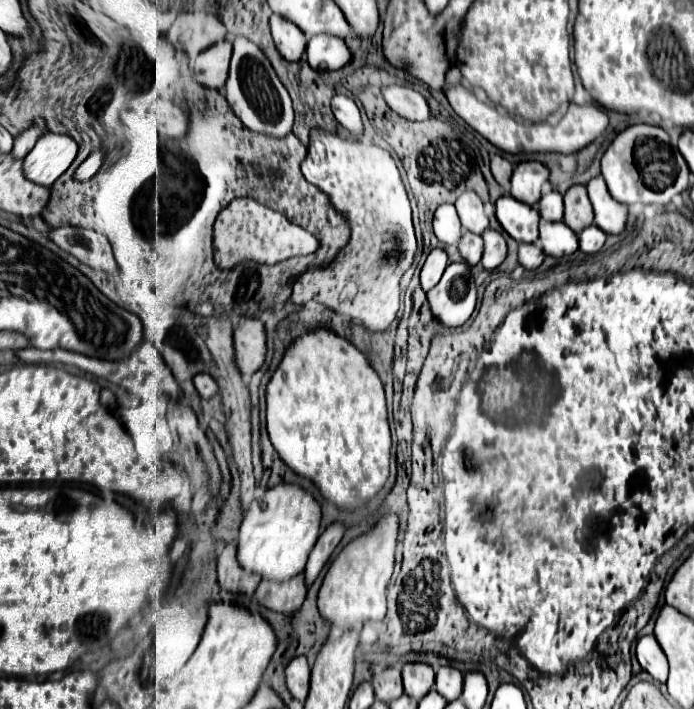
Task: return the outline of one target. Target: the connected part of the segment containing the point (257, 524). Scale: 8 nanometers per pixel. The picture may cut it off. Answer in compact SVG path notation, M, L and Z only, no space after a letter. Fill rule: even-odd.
M295 483L273 485L271 489L267 489L263 493L261 499L251 501L251 505L245 511L245 519L241 523L239 537L237 537L241 567L245 567L247 571L253 571L253 573L259 573L263 579L275 579L275 581L283 581L283 579L289 579L289 577L301 573L305 569L307 557L309 557L317 537L319 537L319 521L321 521L321 507L319 507L319 501L309 491L301 489Z

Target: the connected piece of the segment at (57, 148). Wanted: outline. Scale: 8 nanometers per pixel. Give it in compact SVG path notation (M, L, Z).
M49 133L41 137L31 153L23 159L23 171L29 181L49 187L61 177L77 155L77 143L69 135Z

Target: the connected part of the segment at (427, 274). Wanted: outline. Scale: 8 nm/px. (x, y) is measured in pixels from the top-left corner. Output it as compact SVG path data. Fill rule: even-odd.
M433 249L427 255L427 261L425 261L425 265L421 269L421 277L419 277L423 291L429 291L433 285L437 285L445 267L447 267L447 253L443 249Z

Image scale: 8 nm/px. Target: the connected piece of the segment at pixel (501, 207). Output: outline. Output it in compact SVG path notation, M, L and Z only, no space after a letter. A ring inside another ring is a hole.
M503 195L495 203L497 219L501 227L517 241L517 243L535 243L539 239L539 211L529 207L511 195Z

